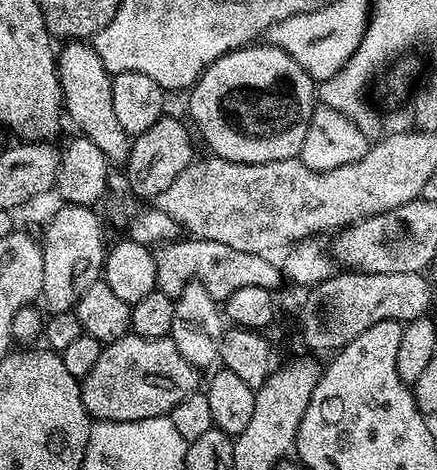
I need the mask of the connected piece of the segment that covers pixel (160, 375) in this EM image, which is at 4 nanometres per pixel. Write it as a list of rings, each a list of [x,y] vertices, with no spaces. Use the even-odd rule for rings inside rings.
[[[129,334],[101,347],[94,370],[80,380],[80,397],[93,421],[134,422],[142,418],[158,418],[169,415],[174,406],[197,395],[199,388],[196,387],[200,384],[200,376],[198,369],[182,356],[169,337],[142,338]]]

